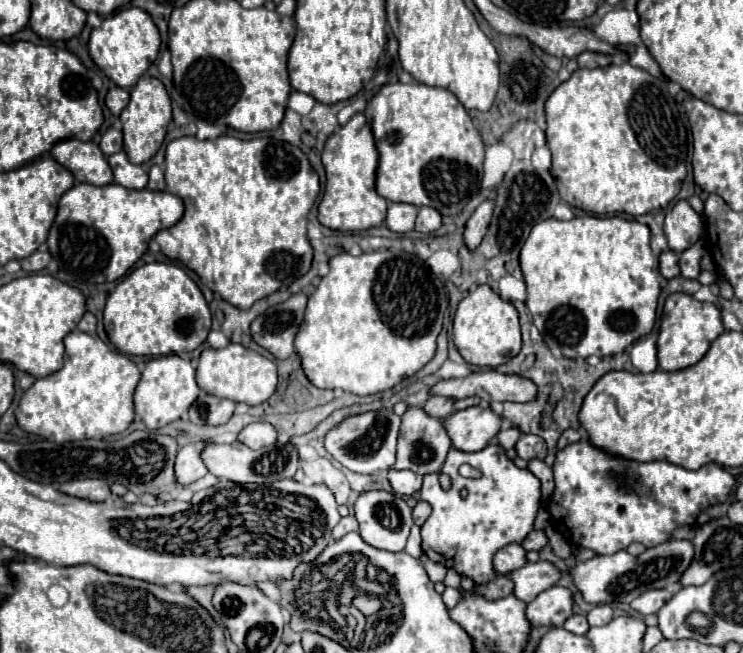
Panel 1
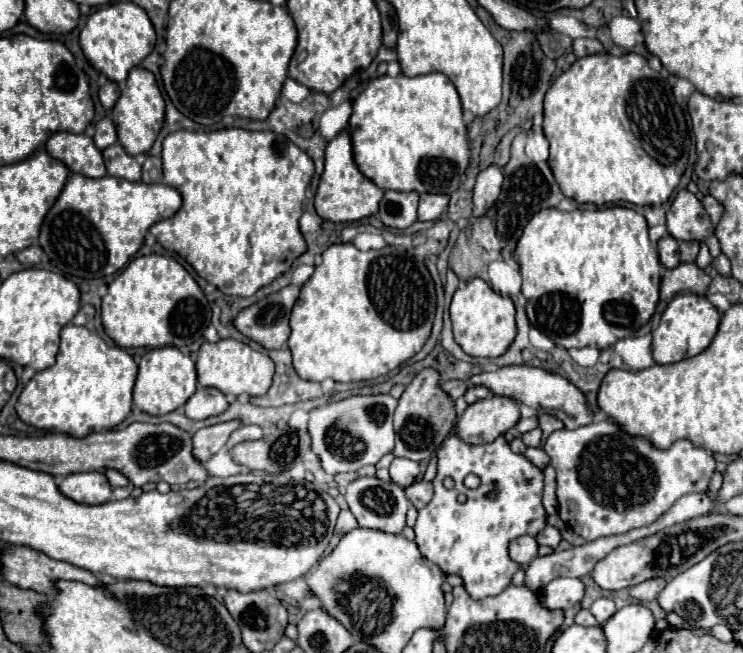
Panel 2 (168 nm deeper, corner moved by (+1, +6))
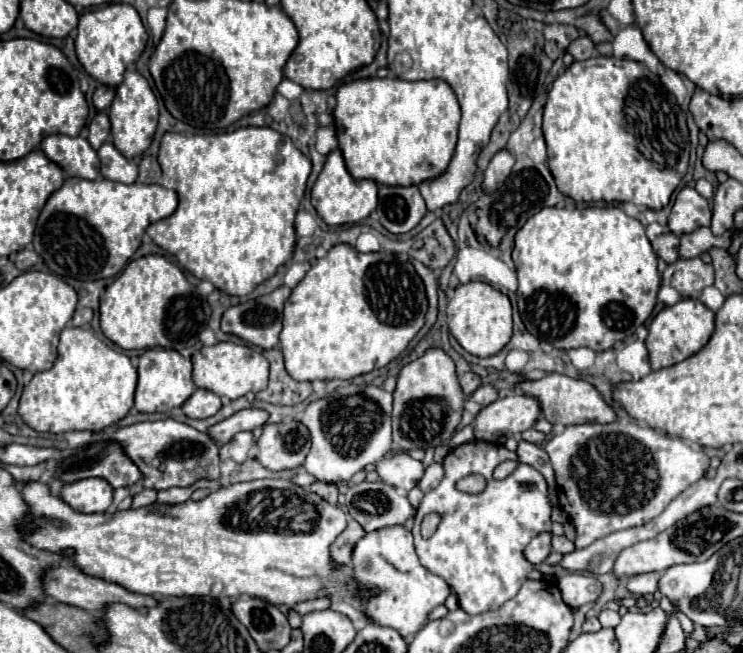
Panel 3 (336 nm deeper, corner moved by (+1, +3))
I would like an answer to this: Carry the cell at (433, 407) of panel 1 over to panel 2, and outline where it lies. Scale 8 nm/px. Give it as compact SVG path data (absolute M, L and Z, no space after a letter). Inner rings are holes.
M448 380L448 382L442 382L442 390L444 390L452 400L460 398L460 396L466 392L466 388L468 388L468 384L466 384L464 380Z

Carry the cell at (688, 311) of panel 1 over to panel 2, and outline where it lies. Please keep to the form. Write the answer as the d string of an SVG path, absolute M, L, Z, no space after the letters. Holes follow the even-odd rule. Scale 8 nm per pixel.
M678 294L674 296L666 310L662 312L662 318L658 326L652 330L652 356L656 364L672 364L680 362L684 358L692 358L708 348L712 338L716 336L720 326L720 312L710 304L706 296L696 294Z

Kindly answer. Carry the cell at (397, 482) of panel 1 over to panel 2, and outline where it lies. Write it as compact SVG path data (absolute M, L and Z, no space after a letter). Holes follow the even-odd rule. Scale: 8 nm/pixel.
M394 458L390 464L390 480L402 488L414 484L418 474L420 474L418 462L412 462L406 458Z

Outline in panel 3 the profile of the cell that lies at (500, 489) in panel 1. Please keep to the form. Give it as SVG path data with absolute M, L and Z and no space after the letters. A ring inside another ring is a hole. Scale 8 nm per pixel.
M470 441L452 449L444 459L444 479L434 491L424 495L414 517L412 533L422 565L450 585L458 597L458 605L468 615L498 609L520 591L528 573L534 569L524 557L524 549L532 537L552 527L552 505L542 473L518 461L506 479L494 479L494 469L504 461L518 461L518 455L496 443ZM470 473L478 473L488 481L480 495L468 495L456 489L456 483ZM428 513L440 515L440 523L434 535L424 539L420 525Z

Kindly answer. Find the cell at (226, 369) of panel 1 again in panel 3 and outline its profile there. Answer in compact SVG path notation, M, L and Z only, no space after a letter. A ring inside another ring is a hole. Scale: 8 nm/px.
M216 343L212 347L202 347L192 355L193 381L196 387L208 389L218 397L238 399L250 391L258 393L268 385L268 361L262 353L252 351L246 345L238 343Z

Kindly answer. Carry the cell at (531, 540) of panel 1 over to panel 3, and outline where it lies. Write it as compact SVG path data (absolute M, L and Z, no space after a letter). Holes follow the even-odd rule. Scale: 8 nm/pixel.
M552 537L552 549L558 551L558 553L562 553L562 555L566 555L566 553L574 551L576 547L574 547L574 543L568 541L566 537Z

